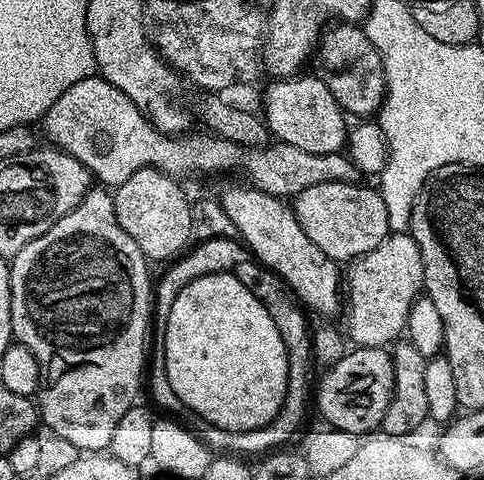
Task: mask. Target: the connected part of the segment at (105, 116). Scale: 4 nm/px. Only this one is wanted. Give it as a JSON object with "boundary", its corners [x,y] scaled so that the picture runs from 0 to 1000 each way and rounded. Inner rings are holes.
{"boundary":[[[188,160],[174,169],[157,169],[124,202],[116,202],[116,219],[99,227],[83,250],[87,273],[105,290],[110,304],[124,315],[140,317],[157,335],[165,335],[186,356],[205,383],[221,392],[240,394],[273,360],[281,360],[300,348],[326,348],[343,365],[378,369],[376,365],[442,365],[448,356],[475,356],[481,348],[494,348],[517,363],[514,379],[533,396],[556,406],[576,410],[605,410],[628,394],[640,394],[645,385],[663,381],[740,381],[744,358],[713,319],[636,319],[601,298],[560,296],[548,306],[504,306],[496,298],[481,298],[469,290],[452,290],[434,277],[401,281],[403,277],[378,277],[366,281],[339,281],[320,269],[310,254],[289,235],[285,221],[269,208],[240,177],[231,177],[221,165]]]}

